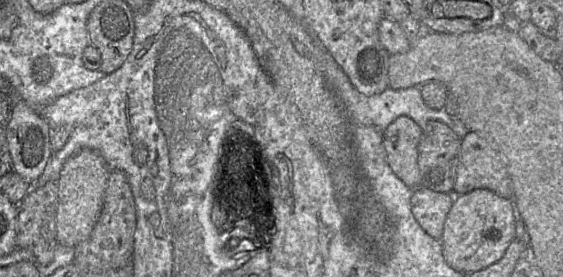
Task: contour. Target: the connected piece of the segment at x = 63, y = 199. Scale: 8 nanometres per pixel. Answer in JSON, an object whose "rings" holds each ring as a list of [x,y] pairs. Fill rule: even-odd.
{"rings":[[[82,149],[65,162],[58,180],[58,244],[77,247],[89,238],[102,211],[110,172],[105,159],[91,149]]]}

